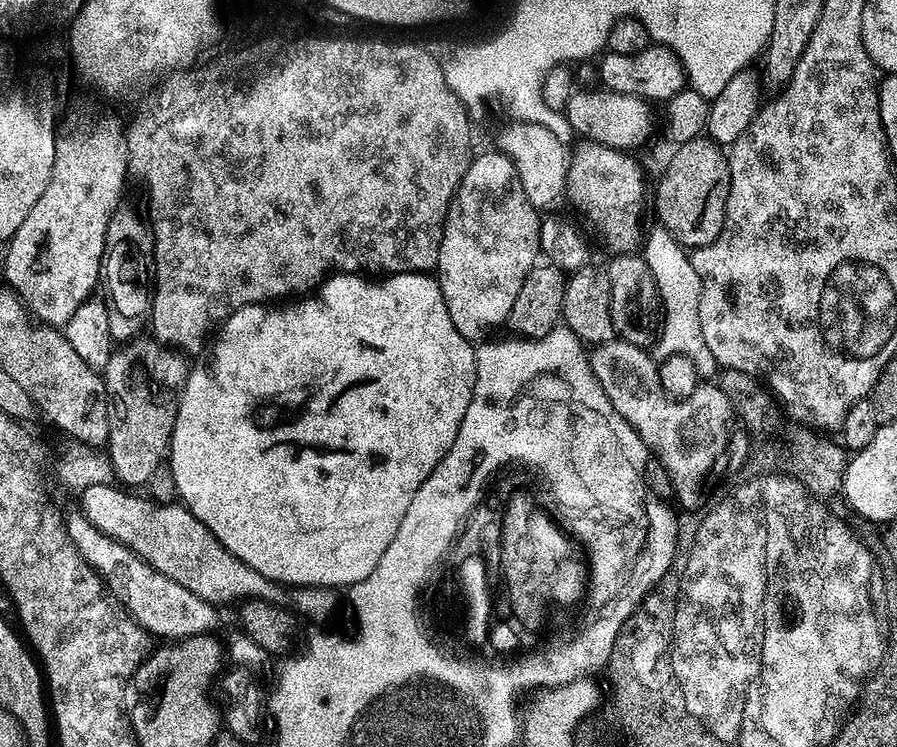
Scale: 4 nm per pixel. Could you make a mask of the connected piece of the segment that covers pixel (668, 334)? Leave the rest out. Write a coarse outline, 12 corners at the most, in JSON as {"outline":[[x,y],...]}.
{"outline":[[691,255],[651,260],[662,323],[650,348],[684,355],[701,377],[718,365],[698,318]]}

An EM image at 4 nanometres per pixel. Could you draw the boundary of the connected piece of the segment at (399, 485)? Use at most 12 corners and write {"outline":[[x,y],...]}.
{"outline":[[435,275],[230,314],[166,457],[281,586],[344,590],[458,438]]}

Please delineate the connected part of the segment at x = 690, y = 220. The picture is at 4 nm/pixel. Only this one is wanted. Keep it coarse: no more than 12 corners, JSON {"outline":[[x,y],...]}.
{"outline":[[679,145],[659,175],[659,223],[685,249],[714,242],[730,194],[725,149]]}

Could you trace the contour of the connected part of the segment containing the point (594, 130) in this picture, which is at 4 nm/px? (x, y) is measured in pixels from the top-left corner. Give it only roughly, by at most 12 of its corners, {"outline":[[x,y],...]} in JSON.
{"outline":[[573,91],[564,107],[573,133],[607,148],[648,140],[641,96]]}

